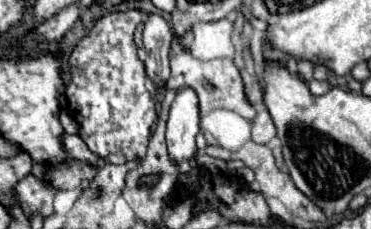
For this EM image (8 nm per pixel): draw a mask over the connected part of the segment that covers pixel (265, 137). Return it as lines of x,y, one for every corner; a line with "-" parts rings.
258,106
256,108
256,118
254,118
254,124
252,124
252,140
256,144
268,144
274,136
276,136
276,128
274,128
274,122
270,120
270,114
264,106

